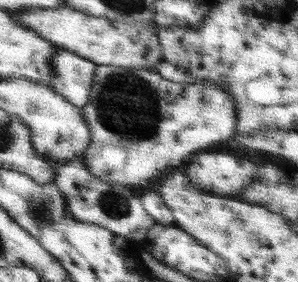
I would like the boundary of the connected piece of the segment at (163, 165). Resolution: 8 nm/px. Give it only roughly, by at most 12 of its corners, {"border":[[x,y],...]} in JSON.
{"border":[[97,65],[79,160],[137,189],[231,140],[225,85]]}

